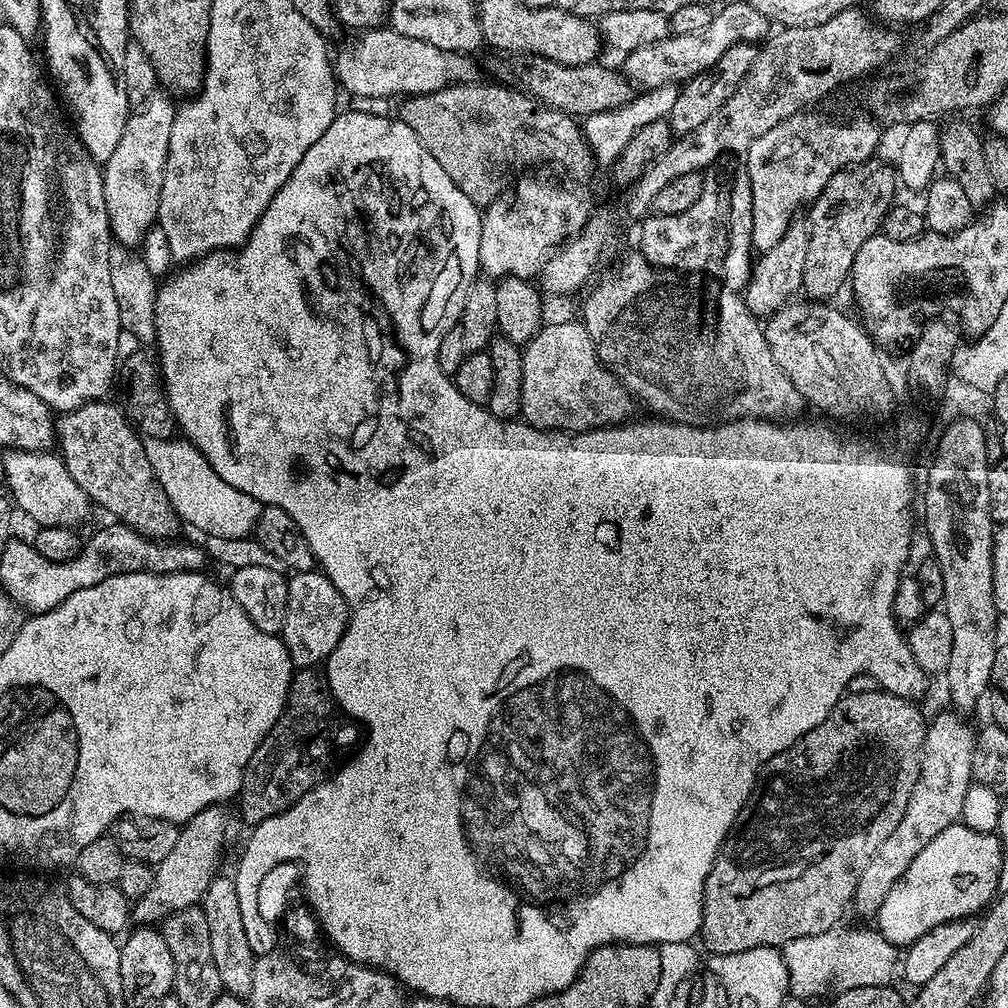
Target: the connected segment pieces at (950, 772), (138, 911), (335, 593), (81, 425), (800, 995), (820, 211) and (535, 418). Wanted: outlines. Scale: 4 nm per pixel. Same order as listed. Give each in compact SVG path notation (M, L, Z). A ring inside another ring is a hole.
M947 710L937 714L927 725L924 734L924 750L920 754L920 777L918 782L914 782L914 790L910 794L906 814L902 814L902 822L898 822L898 826L894 826L894 834L890 834L890 838L886 838L886 842L882 842L882 846L878 846L874 858L870 858L870 866L866 866L866 870L862 870L862 878L856 887L854 908L857 908L864 916L871 917L879 910L886 894L890 894L893 886L906 874L910 862L914 862L914 858L918 858L918 854L922 854L922 850L926 850L928 843L938 833L960 820L962 802L966 802L966 790L974 782L972 751L976 745L974 728L971 728L960 716L963 715Z
M216 804L200 811L180 828L180 836L166 858L155 865L153 885L140 900L133 903L131 921L140 926L161 923L171 913L197 905L205 890L214 879L222 852L222 845L232 841L238 834L240 819L229 805Z
M319 570L294 572L288 576L288 597L286 598L286 618L282 622L279 635L297 669L316 668L323 665L328 655L338 646L348 625L350 609L344 596L330 582L330 578Z
M107 399L94 400L72 412L63 413L56 420L58 455L63 460L70 478L74 478L78 486L82 486L82 490L97 509L105 508L112 515L109 517L130 526L138 534L148 536L151 540L171 540L179 537L182 521L151 469L144 449L145 441L126 419L125 413L123 416L114 405L108 403Z
M837 926L823 932L822 934L814 934L806 938L794 938L794 942L783 945L782 955L786 962L786 970L788 971L788 991L795 999L805 1002L811 1001L811 996L820 996L823 992L828 992L832 988L843 990L852 987L864 986L884 986L891 985L892 967L897 967L898 952L897 945L891 944L880 931L868 928L844 928L845 926Z
M873 158L864 161L863 164L854 164L850 168L845 168L843 172L834 174L830 182L822 190L818 199L812 201L810 211L812 213L806 217L810 225L808 229L808 249L806 250L806 266L804 267L803 291L808 291L807 299L812 302L828 302L831 296L840 287L849 283L854 258L858 250L862 250L863 244L869 238L877 235L881 231L884 223L884 216L889 208L893 207L892 191L898 188L898 177L891 163L883 164L880 158Z
M583 323L548 324L523 345L522 355L522 398L520 399L520 416L523 423L532 428L551 430L553 432L592 432L595 428L607 428L629 423L637 415L638 401L628 387L601 364L596 356L596 347L585 330Z

